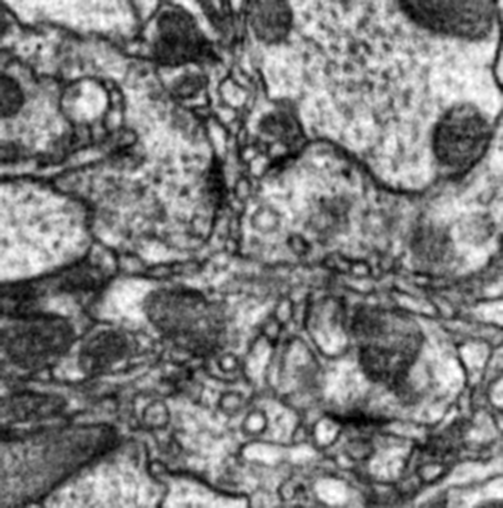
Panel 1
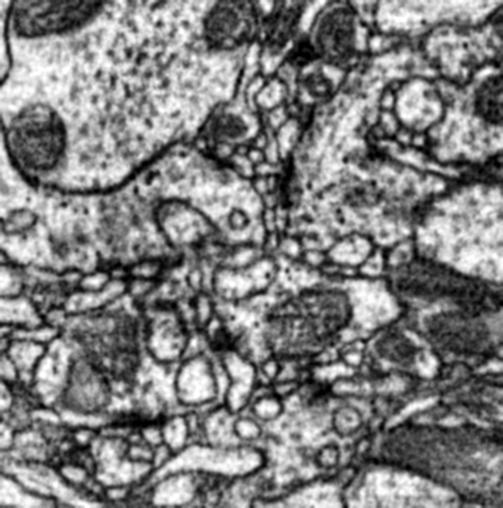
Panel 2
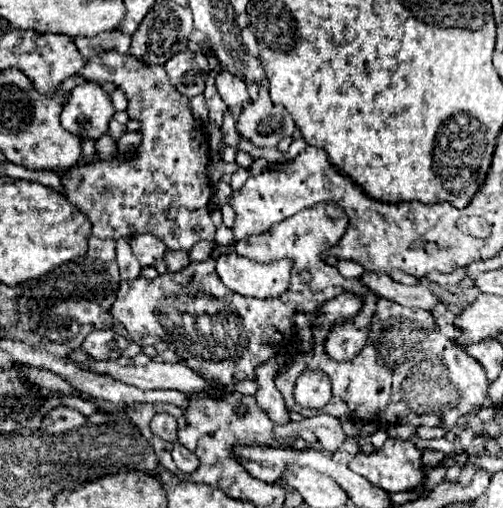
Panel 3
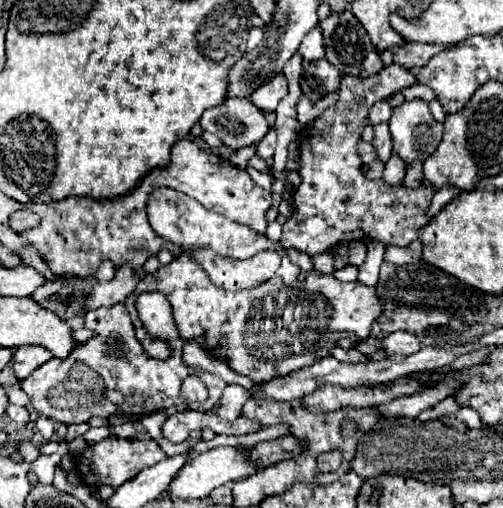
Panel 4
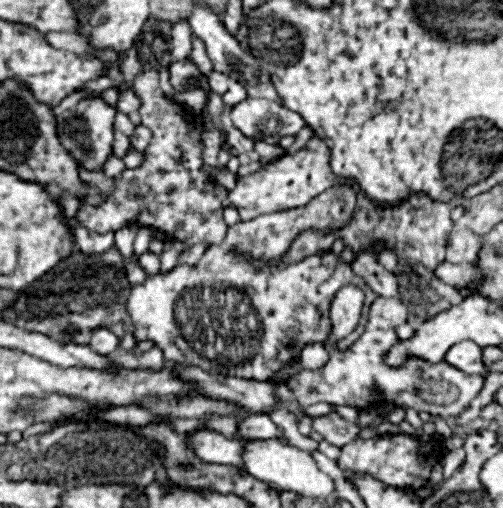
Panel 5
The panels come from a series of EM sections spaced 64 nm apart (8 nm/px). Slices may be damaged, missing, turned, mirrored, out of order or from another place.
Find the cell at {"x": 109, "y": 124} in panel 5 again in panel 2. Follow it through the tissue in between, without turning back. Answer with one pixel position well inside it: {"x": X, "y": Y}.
{"x": 417, "y": 107}

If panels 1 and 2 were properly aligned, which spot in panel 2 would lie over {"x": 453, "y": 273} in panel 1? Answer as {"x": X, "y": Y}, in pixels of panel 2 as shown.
{"x": 41, "y": 269}

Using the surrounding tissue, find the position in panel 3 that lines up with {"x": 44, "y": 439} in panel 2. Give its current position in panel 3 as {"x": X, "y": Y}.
{"x": 467, "y": 440}

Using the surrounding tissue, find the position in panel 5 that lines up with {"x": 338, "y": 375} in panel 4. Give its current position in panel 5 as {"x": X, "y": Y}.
{"x": 167, "y": 376}

